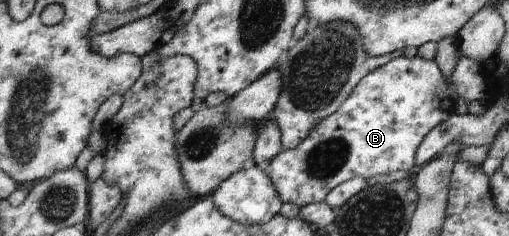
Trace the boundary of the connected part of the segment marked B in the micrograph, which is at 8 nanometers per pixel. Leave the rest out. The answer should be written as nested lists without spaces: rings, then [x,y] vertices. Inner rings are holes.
[[[400,56],[365,75],[338,111],[317,123],[298,147],[273,157],[268,177],[282,203],[303,208],[324,202],[329,191],[353,177],[366,180],[410,171],[420,142],[454,111],[450,87],[436,60]]]

